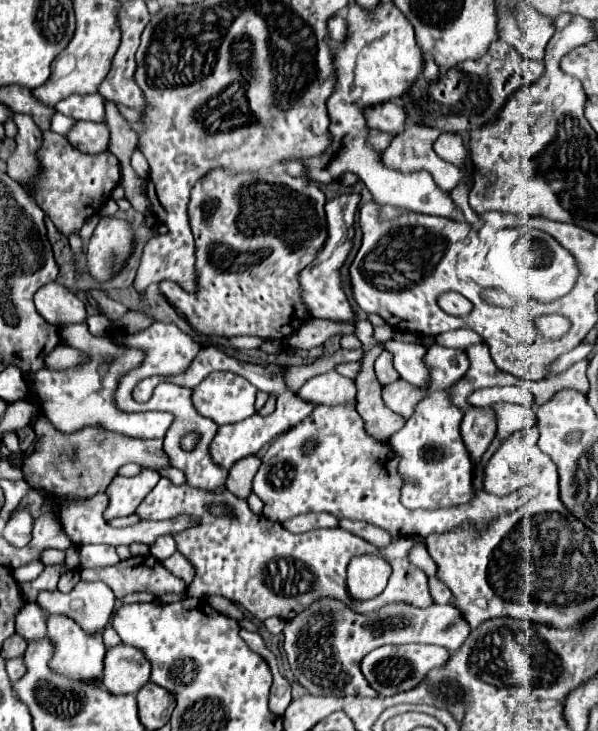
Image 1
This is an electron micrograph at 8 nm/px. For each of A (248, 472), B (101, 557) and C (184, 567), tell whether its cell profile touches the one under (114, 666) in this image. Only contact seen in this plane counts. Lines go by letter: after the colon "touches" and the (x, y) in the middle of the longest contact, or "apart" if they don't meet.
A: apart
B: apart
C: apart

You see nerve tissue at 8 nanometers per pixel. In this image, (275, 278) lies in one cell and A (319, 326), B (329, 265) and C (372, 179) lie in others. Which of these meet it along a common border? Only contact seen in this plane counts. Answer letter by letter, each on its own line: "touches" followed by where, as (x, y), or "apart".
A: touches (298, 328)
B: touches (311, 261)
C: touches (310, 180)

